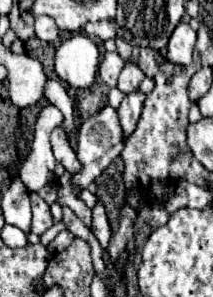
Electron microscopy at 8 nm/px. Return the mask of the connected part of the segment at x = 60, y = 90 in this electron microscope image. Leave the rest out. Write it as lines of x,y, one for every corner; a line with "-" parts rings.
47,79
47,89
45,89
45,97
49,99
49,103
51,105
55,105
61,113
63,113
63,117
65,117
65,121
63,121
63,129
67,131
67,135
73,131
73,103
71,103
71,99
69,99
69,95
67,95
67,91
65,91
65,87
59,83
59,81
53,81
53,79

